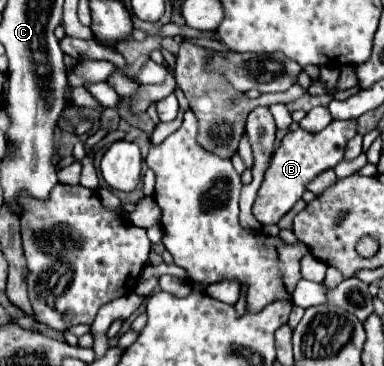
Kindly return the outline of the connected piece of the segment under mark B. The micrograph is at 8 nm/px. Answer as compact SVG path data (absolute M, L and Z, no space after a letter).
M355 118L333 120L321 132L305 132L305 130L287 132L269 162L267 174L263 178L263 184L253 204L253 216L261 224L277 224L293 208L293 204L303 196L311 180L315 180L321 172L335 168L343 160L343 150L355 134L357 134Z

